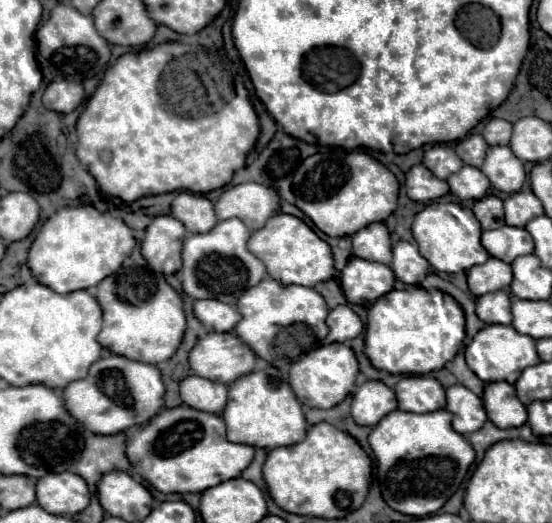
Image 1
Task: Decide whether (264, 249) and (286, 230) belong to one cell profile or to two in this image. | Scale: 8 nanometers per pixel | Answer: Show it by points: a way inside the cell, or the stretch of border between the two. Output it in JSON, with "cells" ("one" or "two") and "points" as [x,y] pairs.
{"cells":"one","points":[[274,240]]}

